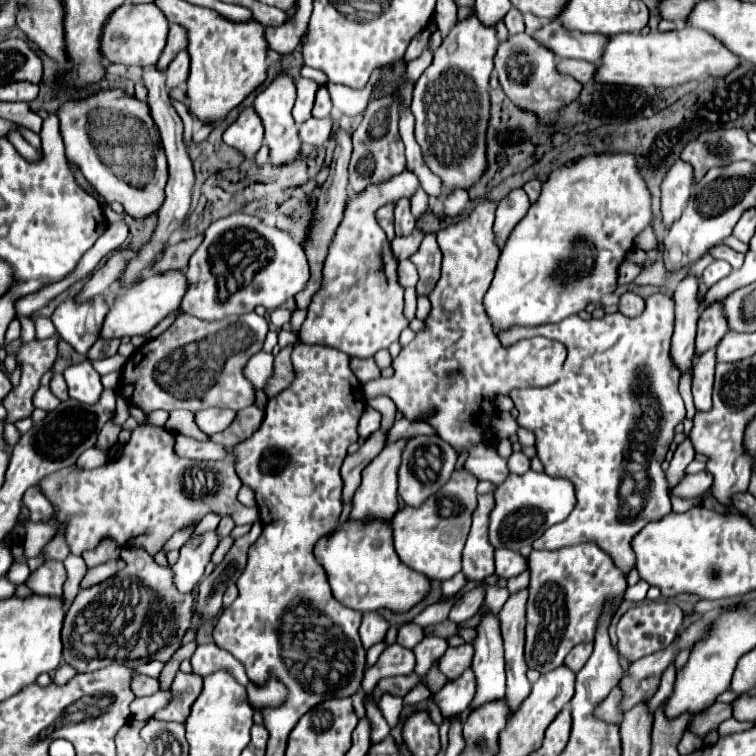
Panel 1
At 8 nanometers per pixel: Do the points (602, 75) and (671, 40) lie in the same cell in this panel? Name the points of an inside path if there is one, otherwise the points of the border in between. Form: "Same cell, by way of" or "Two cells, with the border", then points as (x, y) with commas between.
Same cell, by way of (605, 73), (647, 65)

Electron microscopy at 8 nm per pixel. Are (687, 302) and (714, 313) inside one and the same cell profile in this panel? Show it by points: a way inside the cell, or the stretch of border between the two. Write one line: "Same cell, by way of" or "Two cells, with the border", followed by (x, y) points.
Two cells, with the border (695, 354), (697, 324), (699, 323), (700, 315), (702, 314), (704, 305)

